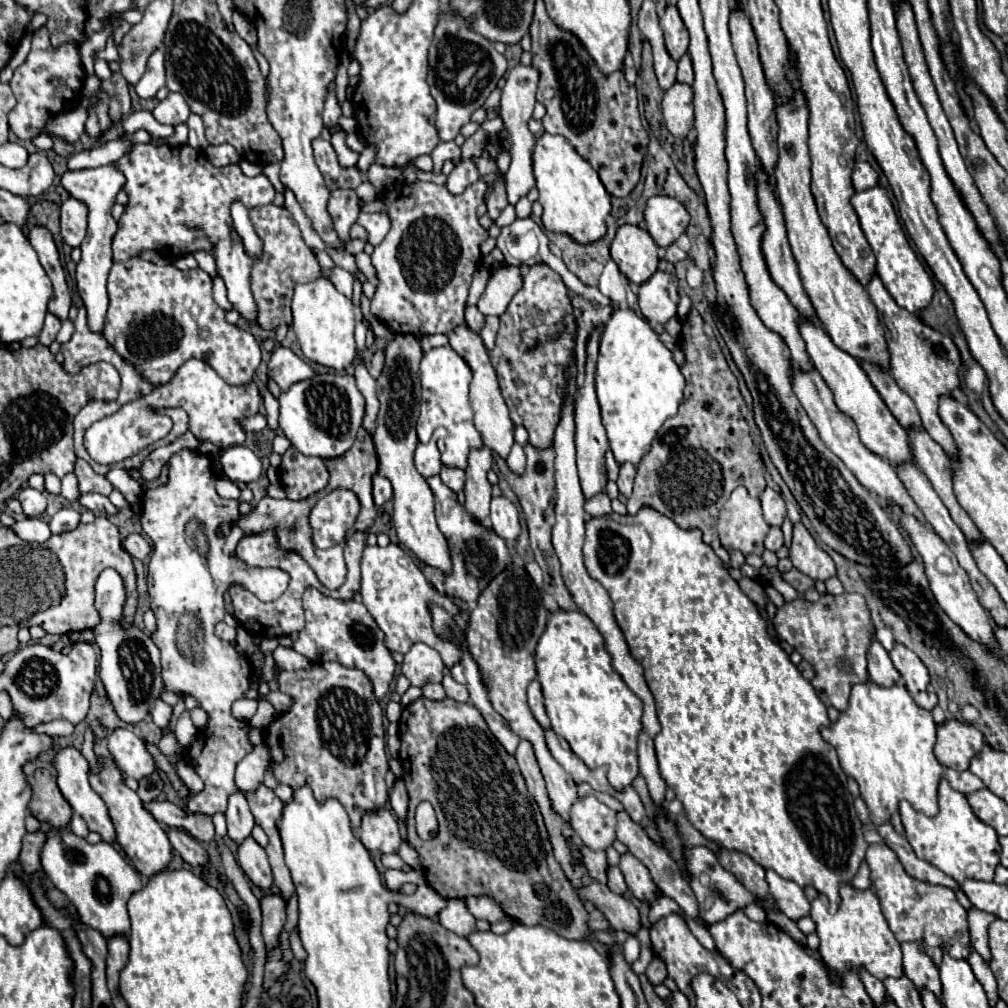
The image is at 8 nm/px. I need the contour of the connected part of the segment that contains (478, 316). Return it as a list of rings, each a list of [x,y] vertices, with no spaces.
[[[467,306],[467,310],[465,310],[465,322],[467,322],[467,326],[471,330],[479,332],[481,326],[483,326],[483,320],[485,320],[485,316],[479,312],[477,306]]]

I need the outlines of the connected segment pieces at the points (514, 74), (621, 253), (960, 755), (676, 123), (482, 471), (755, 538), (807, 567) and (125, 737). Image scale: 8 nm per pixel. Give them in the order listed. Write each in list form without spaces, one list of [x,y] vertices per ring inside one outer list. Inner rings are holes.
[[[515,66],[509,76],[507,76],[507,84],[503,88],[501,94],[501,104],[499,104],[499,114],[503,118],[505,130],[507,130],[507,140],[511,144],[509,154],[511,154],[511,166],[505,172],[505,184],[507,184],[507,198],[509,204],[517,204],[519,198],[527,196],[527,192],[535,186],[535,176],[533,176],[533,144],[535,144],[535,136],[533,132],[527,128],[527,122],[531,120],[533,114],[533,106],[535,106],[535,92],[537,92],[537,82],[539,82],[539,72],[533,66]]]
[[[625,224],[617,230],[617,236],[611,244],[611,258],[627,280],[635,284],[647,282],[657,272],[659,264],[657,244],[649,232],[631,224]]]
[[[949,720],[937,726],[935,756],[945,768],[963,772],[969,768],[971,758],[985,746],[983,734],[965,722]]]
[[[675,82],[663,96],[663,122],[673,136],[685,138],[693,128],[693,120],[693,90]]]
[[[489,446],[473,448],[467,464],[467,482],[465,482],[465,508],[479,520],[487,522],[489,502],[491,502],[491,484],[487,472],[493,466],[493,450]]]
[[[745,486],[733,490],[719,512],[717,532],[725,550],[741,550],[743,554],[763,554],[763,540],[769,524],[763,518],[759,498],[751,498]]]
[[[801,522],[793,526],[793,544],[789,558],[799,572],[807,574],[813,580],[825,582],[835,576],[835,564],[831,556],[815,544],[809,530]]]
[[[115,728],[109,736],[109,752],[125,776],[141,780],[155,772],[155,760],[145,742],[127,728]]]

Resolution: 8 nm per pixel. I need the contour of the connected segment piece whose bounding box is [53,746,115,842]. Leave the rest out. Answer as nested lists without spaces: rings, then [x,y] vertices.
[[[67,746],[67,748],[61,748],[59,752],[55,752],[53,766],[57,770],[57,786],[59,786],[61,794],[65,796],[65,800],[71,804],[73,812],[79,814],[87,822],[89,830],[99,832],[105,842],[113,842],[115,840],[115,830],[113,830],[113,824],[109,820],[109,814],[107,814],[107,808],[105,808],[103,800],[89,786],[89,764],[87,764],[85,756],[77,748]]]

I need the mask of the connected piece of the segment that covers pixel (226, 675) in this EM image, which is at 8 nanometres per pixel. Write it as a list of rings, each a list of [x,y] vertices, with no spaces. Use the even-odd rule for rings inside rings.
[[[181,450],[179,454],[173,454],[169,460],[169,482],[155,490],[145,490],[143,494],[143,512],[141,512],[141,526],[153,540],[153,552],[149,562],[149,598],[151,598],[151,610],[157,618],[157,632],[151,636],[157,648],[161,650],[161,664],[163,664],[163,684],[165,690],[181,692],[183,696],[195,696],[201,702],[201,708],[209,714],[209,724],[203,728],[203,736],[197,736],[197,740],[187,748],[187,756],[191,758],[195,772],[203,778],[205,788],[197,796],[189,796],[187,808],[189,812],[203,812],[203,814],[215,814],[225,812],[227,808],[227,796],[237,792],[235,786],[235,766],[237,762],[249,754],[253,748],[247,742],[247,730],[249,724],[241,722],[231,716],[231,704],[237,698],[243,698],[243,694],[249,690],[249,676],[251,676],[251,664],[245,654],[239,654],[229,642],[219,640],[213,634],[215,622],[223,618],[223,594],[229,588],[229,584],[239,582],[241,586],[253,590],[253,594],[259,600],[275,600],[279,598],[285,588],[289,586],[289,574],[281,572],[281,568],[255,568],[239,560],[237,556],[229,556],[223,552],[225,536],[219,536],[219,528],[223,524],[231,524],[237,520],[237,500],[225,500],[217,496],[215,492],[215,476],[211,470],[211,458],[205,454],[199,454],[195,450]]]

